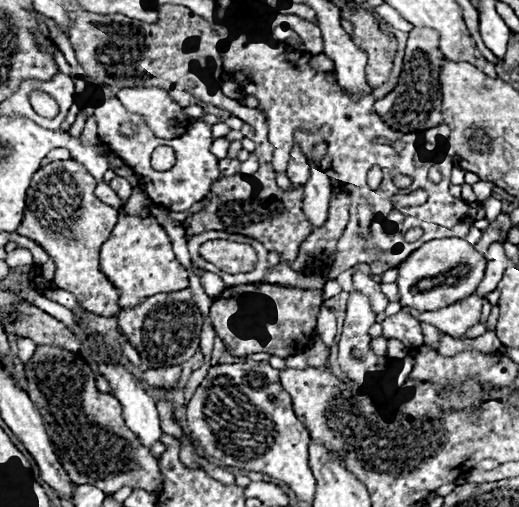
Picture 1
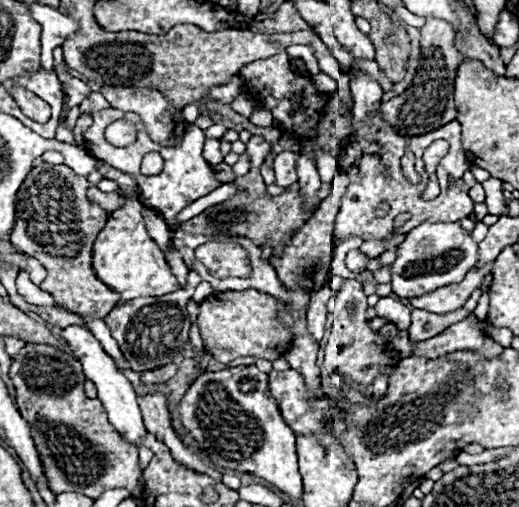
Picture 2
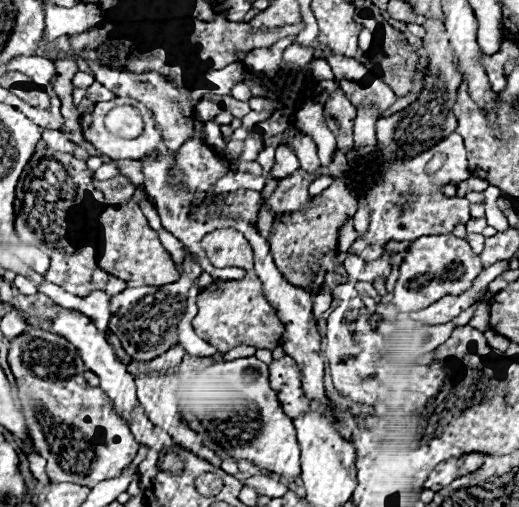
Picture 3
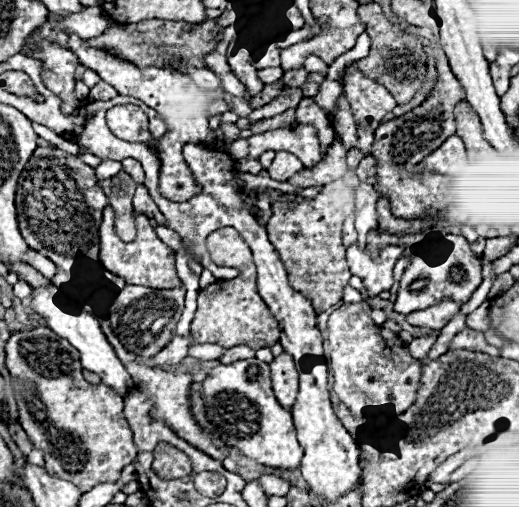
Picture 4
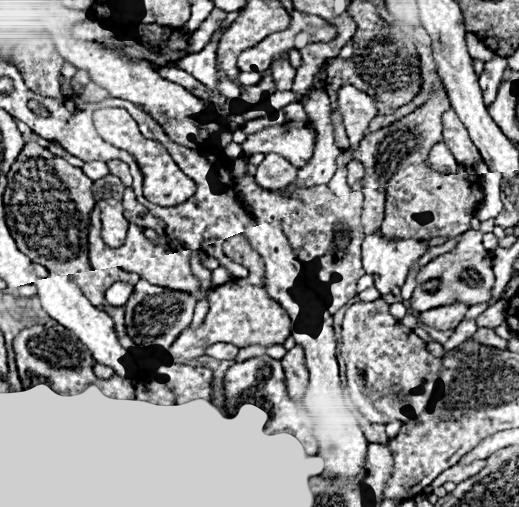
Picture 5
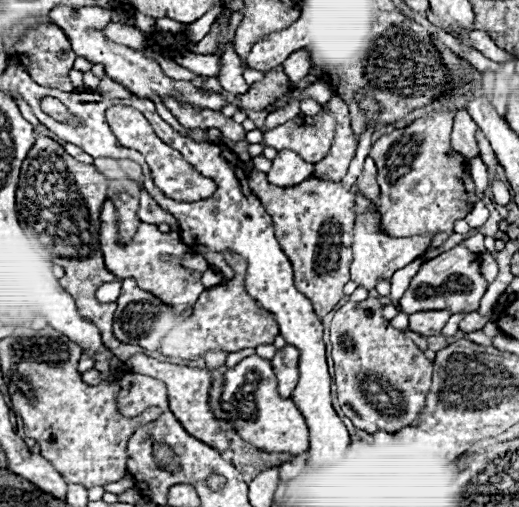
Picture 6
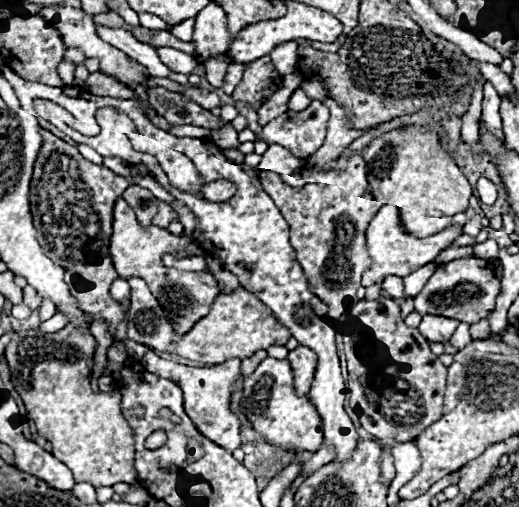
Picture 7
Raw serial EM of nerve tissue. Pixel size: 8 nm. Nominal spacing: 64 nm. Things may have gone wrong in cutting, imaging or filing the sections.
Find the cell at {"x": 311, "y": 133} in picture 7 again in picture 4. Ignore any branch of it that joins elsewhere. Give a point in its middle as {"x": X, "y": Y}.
{"x": 303, "y": 140}

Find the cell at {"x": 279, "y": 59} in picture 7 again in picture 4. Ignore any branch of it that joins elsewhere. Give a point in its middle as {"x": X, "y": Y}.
{"x": 295, "y": 77}

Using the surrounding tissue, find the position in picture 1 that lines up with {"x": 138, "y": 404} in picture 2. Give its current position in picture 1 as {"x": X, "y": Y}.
{"x": 149, "y": 400}

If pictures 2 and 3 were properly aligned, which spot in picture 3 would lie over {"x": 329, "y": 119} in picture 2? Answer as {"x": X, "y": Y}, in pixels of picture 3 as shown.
{"x": 329, "y": 109}

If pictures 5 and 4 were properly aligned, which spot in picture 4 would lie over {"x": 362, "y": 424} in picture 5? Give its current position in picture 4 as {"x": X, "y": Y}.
{"x": 350, "y": 426}

